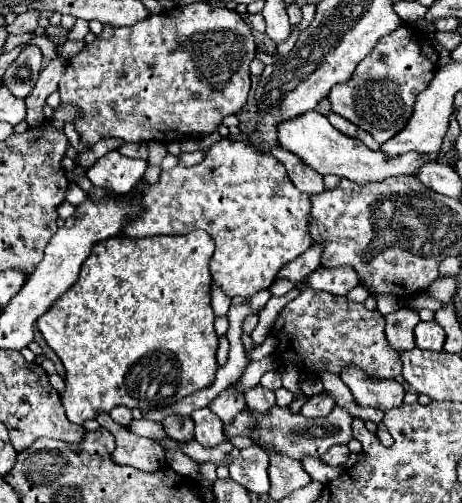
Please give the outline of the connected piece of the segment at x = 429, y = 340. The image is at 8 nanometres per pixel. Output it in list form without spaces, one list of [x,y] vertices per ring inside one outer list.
[[[419,321],[415,327],[415,343],[419,349],[441,351],[445,343],[445,331],[437,325],[437,321],[431,321],[431,323]]]

